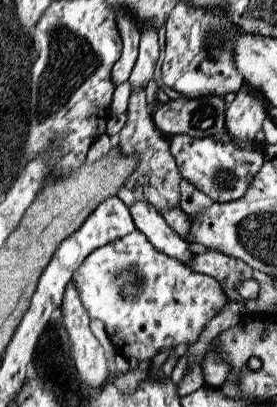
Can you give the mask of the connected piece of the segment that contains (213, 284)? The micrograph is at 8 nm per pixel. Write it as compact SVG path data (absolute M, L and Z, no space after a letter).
M131 232L123 238L113 240L111 244L105 244L103 248L93 250L71 276L71 282L75 282L79 290L79 298L89 312L89 318L97 318L103 322L105 332L111 340L111 344L119 350L121 356L127 360L137 358L139 362L145 358L153 358L163 348L175 348L179 344L195 344L199 340L199 334L203 332L205 324L221 312L221 308L227 304L229 292L221 288L217 280L205 274L193 272L187 264L181 260L167 256L159 252L155 246L151 246L151 238L141 232Z

